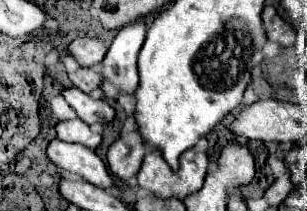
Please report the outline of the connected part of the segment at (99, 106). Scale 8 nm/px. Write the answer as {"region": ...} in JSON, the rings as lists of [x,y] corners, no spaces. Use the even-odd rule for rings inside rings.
{"region":[[[76,87],[64,89],[62,97],[78,113],[78,117],[88,125],[92,125],[92,123],[110,123],[114,119],[114,109],[104,99],[92,99],[86,93],[78,91]]]}

